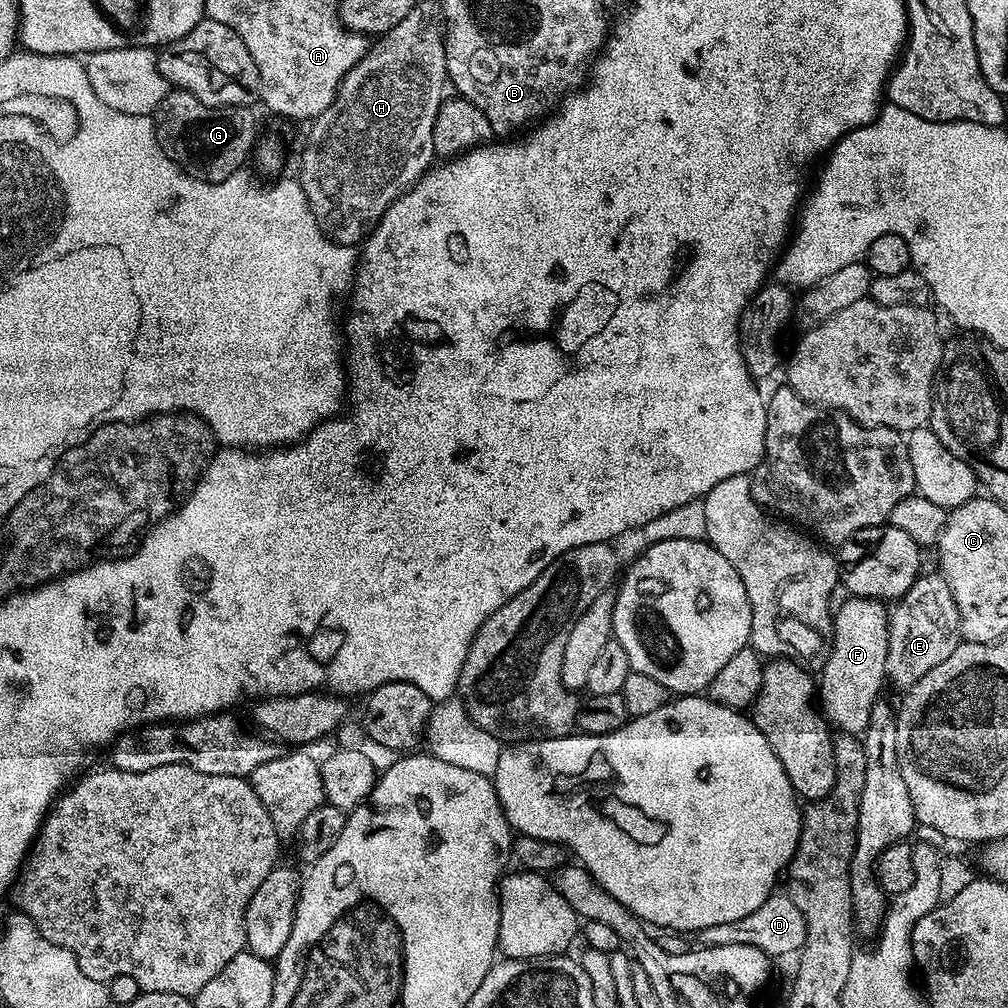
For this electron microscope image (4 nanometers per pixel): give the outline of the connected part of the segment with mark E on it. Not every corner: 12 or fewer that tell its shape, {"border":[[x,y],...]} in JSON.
{"border":[[939,571],[888,617],[886,680],[912,688],[962,642]]}

